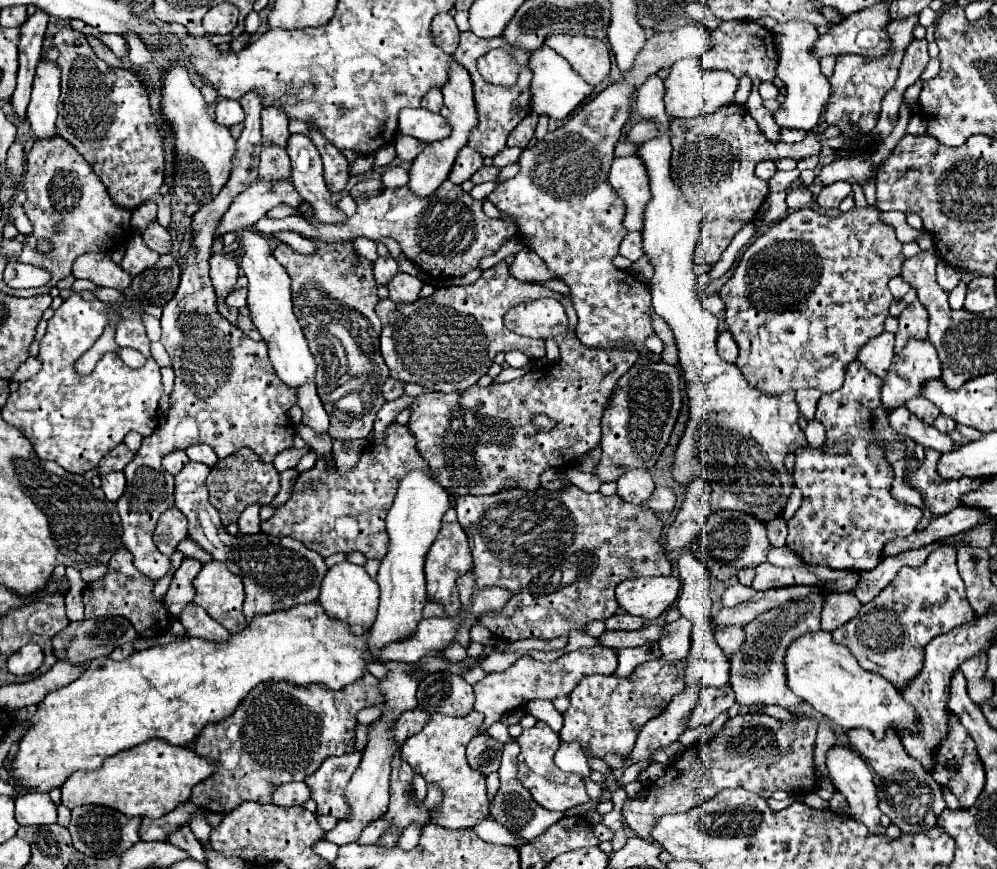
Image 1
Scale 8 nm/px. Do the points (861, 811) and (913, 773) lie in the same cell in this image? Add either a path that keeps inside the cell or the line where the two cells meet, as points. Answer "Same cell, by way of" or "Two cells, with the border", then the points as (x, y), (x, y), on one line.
Two cells, with the border (878, 789), (878, 809), (880, 809), (880, 811), (883, 814)

